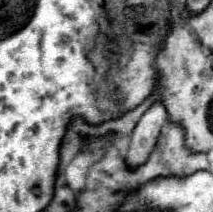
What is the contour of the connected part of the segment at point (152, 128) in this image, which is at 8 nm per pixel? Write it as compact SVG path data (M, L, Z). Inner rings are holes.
M156 101L148 107L148 111L140 117L140 121L136 123L130 135L128 161L144 161L144 157L152 153L152 145L156 145L156 137L160 135L160 129L166 119L168 119L168 113L162 101Z

